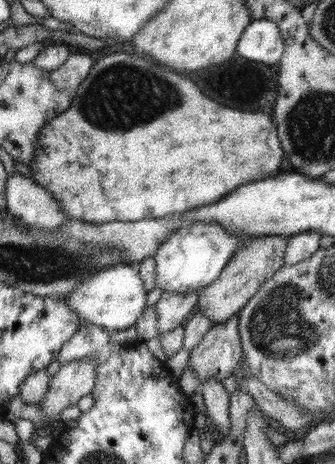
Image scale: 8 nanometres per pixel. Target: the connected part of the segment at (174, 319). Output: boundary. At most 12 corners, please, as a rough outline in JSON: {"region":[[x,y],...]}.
{"region":[[164,291],[154,306],[159,336],[182,325],[199,291]]}

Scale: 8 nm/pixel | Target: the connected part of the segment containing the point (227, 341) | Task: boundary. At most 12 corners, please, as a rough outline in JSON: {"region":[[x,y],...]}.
{"region":[[239,316],[214,324],[191,350],[200,382],[236,374]]}

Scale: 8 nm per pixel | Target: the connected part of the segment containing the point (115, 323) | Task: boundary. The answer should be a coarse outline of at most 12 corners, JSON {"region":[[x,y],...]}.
{"region":[[116,263],[60,297],[108,331],[147,307],[138,268]]}

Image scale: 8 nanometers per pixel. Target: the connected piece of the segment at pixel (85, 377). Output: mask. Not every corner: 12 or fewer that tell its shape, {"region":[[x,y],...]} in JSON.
{"region":[[64,363],[38,405],[43,420],[92,394],[97,364]]}

